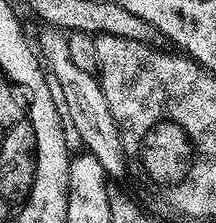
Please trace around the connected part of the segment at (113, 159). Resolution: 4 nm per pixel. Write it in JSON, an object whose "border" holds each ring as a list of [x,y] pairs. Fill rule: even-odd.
{"border":[[[51,27],[41,28],[40,45],[38,53],[46,66],[47,72],[62,87],[62,92],[66,98],[66,107],[70,111],[74,128],[78,130],[78,135],[86,138],[87,152],[102,163],[105,173],[109,178],[116,179],[125,172],[124,152],[120,147],[120,132],[117,130],[113,116],[110,115],[110,107],[106,107],[106,95],[102,95],[100,78],[96,73],[82,71],[82,67],[77,67],[74,58],[70,56],[70,43],[68,42],[65,30]]]}

